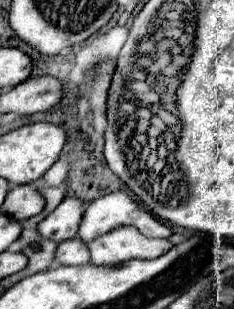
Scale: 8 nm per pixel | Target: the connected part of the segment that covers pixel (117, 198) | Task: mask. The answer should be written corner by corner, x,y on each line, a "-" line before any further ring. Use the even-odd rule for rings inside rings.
113,192
113,194
107,194
103,198
93,200
85,208
77,238
87,244
87,242
95,240
97,236
101,236
103,232
109,232
121,224
123,226
135,226
147,238
171,236
169,226
161,224
147,210
139,208
125,192

